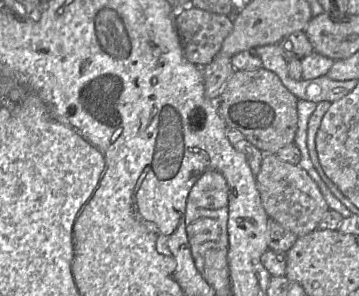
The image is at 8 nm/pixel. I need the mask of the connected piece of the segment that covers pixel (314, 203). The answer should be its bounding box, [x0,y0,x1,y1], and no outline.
[256,154,330,237]

